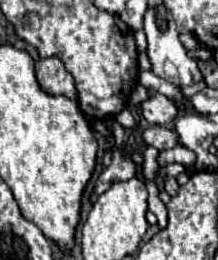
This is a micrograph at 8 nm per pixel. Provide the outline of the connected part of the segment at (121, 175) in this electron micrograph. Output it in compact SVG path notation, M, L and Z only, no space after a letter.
M116 147L112 153L112 163L108 169L104 169L104 173L98 177L94 192L97 196L102 195L104 191L108 191L108 187L116 181L124 181L124 179L132 179L136 173L136 165L128 159L124 159Z

